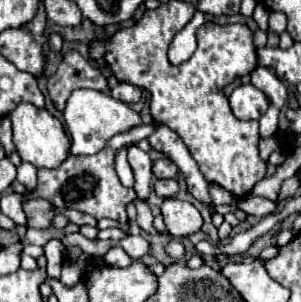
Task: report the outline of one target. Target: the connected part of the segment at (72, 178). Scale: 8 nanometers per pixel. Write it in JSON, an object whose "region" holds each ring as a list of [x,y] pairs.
{"region":[[[156,124],[136,126],[128,134],[116,134],[114,138],[110,138],[108,146],[94,156],[68,156],[66,162],[62,162],[62,166],[54,170],[38,170],[38,184],[32,192],[26,194],[26,200],[44,198],[56,208],[72,208],[94,218],[128,218],[126,206],[136,200],[136,192],[132,188],[122,186],[122,182],[118,180],[114,172],[114,156],[122,146],[130,146],[142,138],[148,138],[148,134],[154,132],[154,128]]]}

